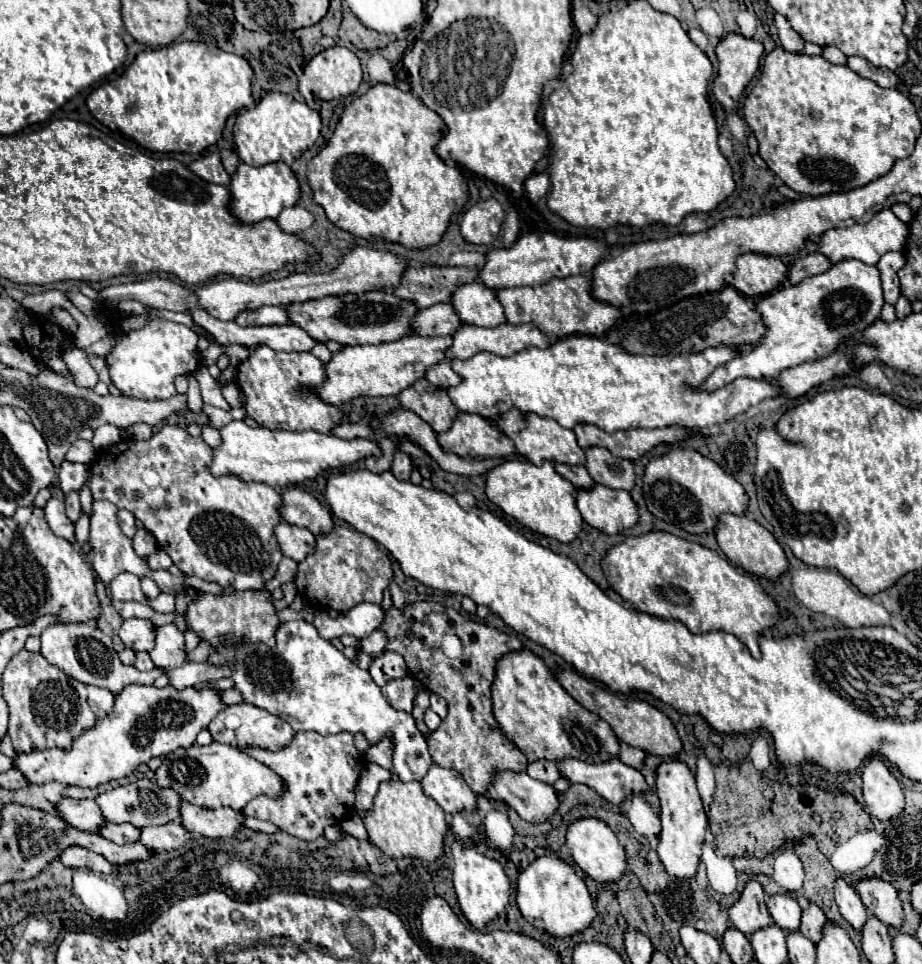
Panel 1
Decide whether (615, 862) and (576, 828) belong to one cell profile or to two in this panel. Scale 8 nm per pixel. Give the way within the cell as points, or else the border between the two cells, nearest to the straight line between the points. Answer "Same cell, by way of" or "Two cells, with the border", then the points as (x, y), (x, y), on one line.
Same cell, by way of (593, 847)

